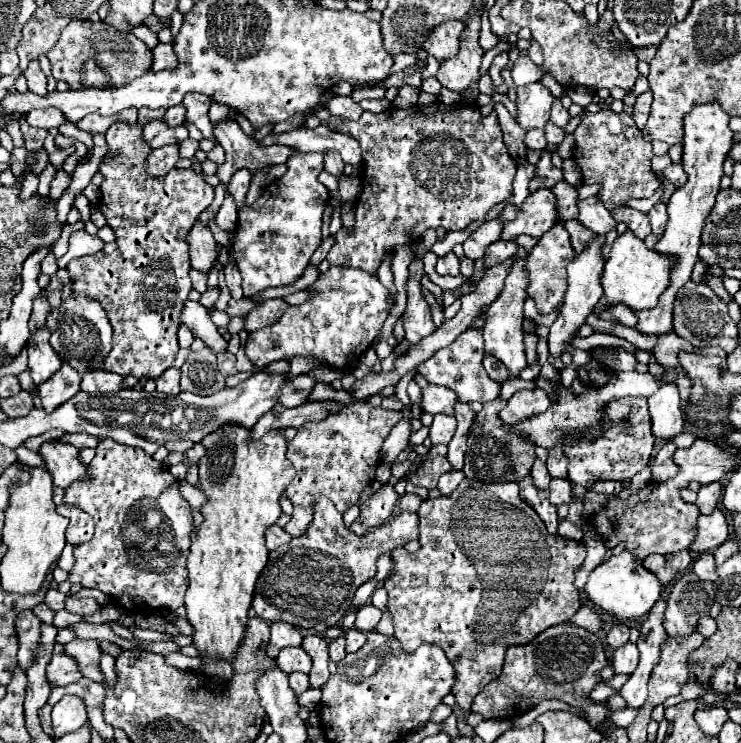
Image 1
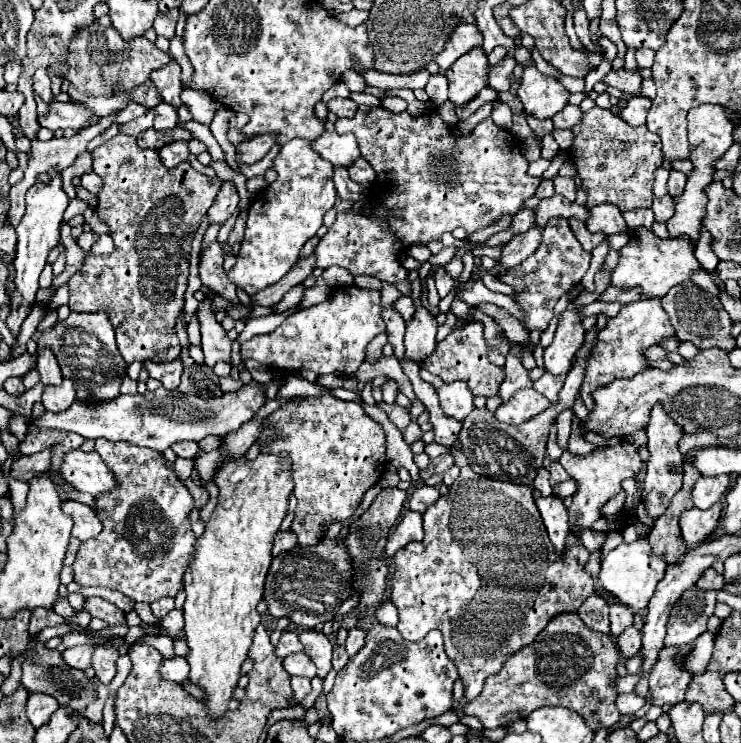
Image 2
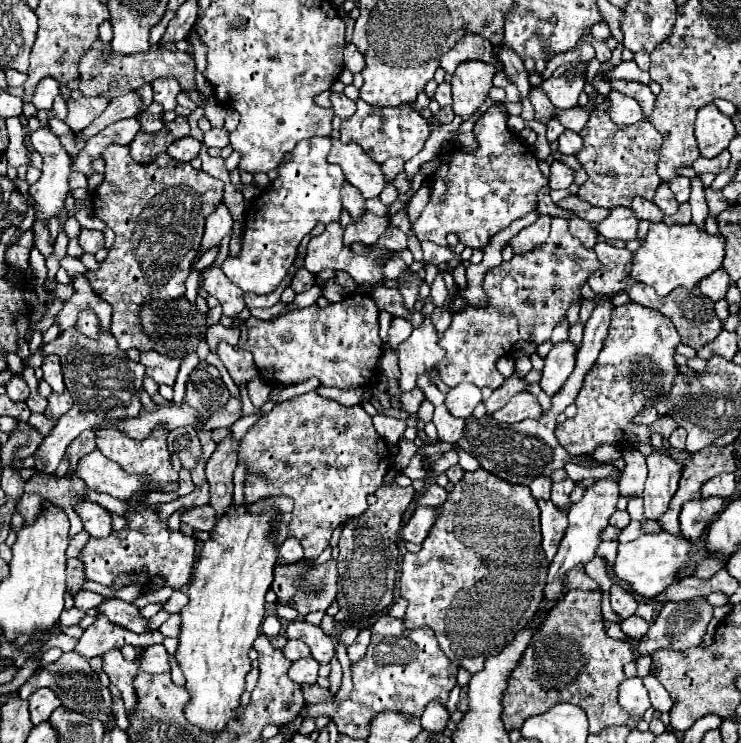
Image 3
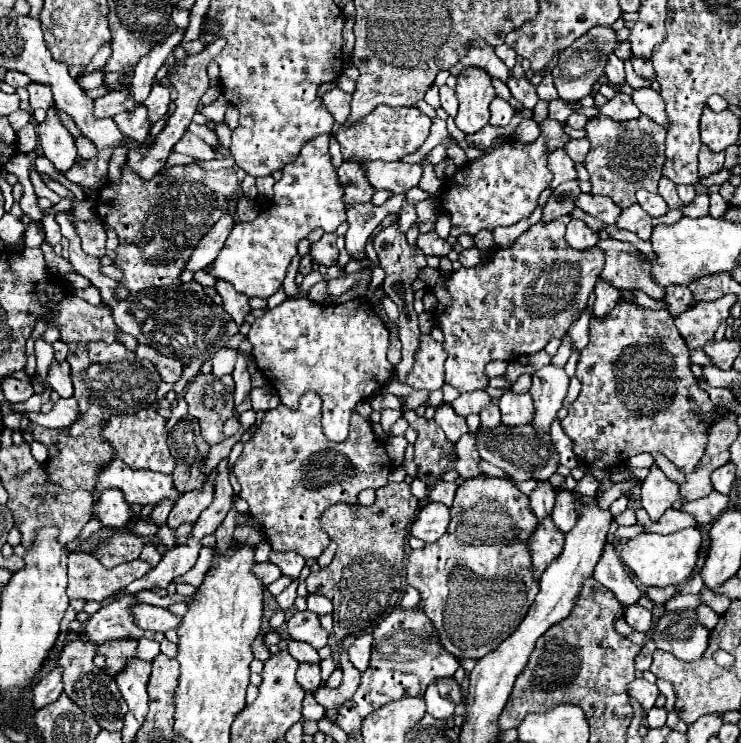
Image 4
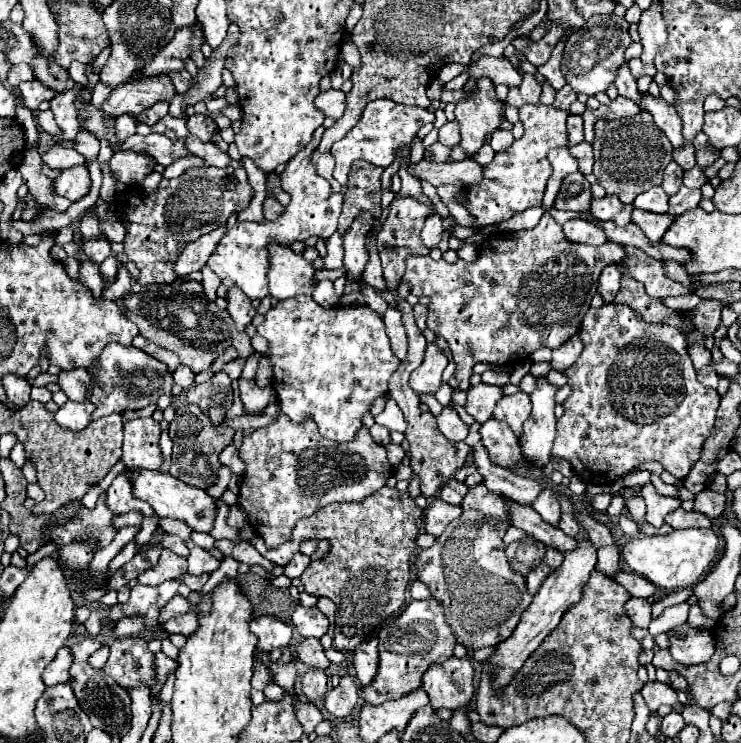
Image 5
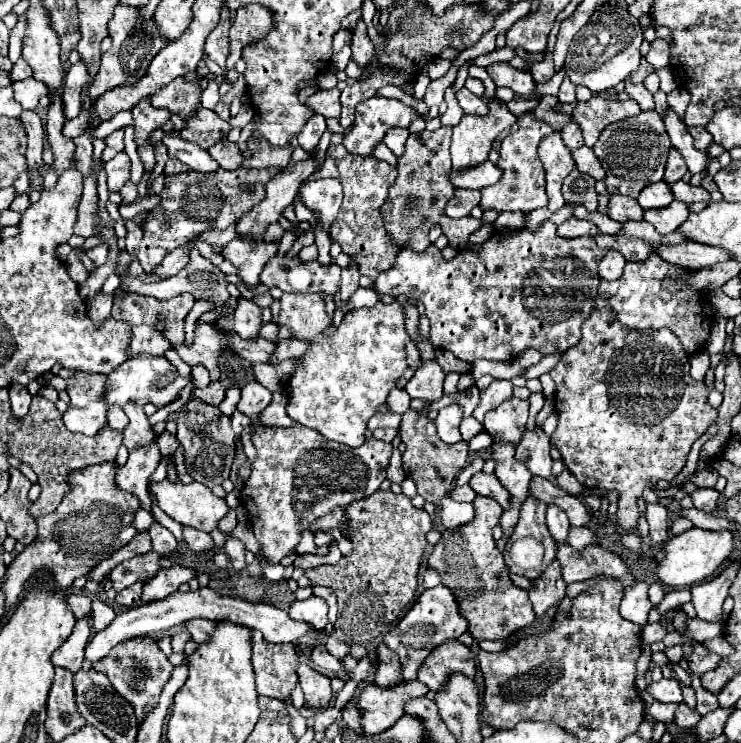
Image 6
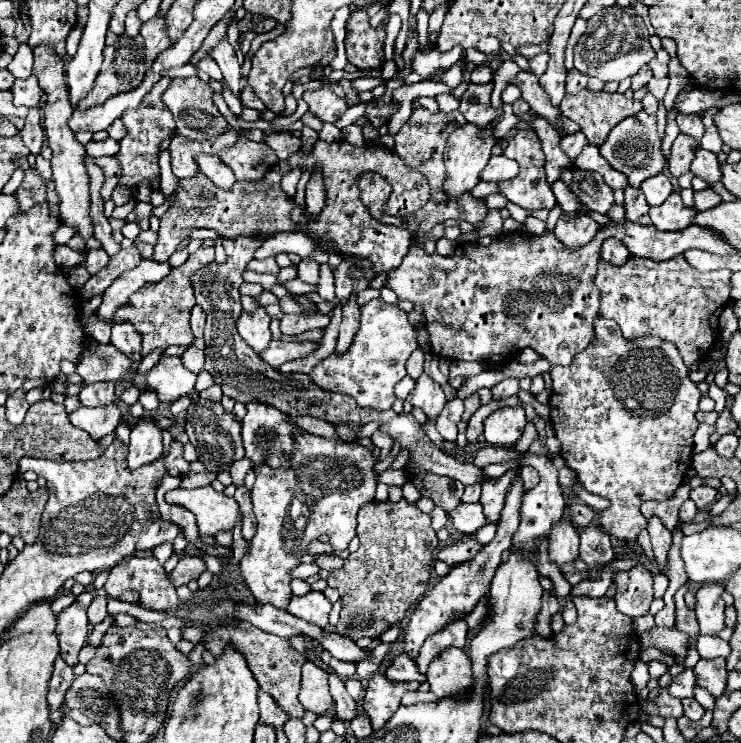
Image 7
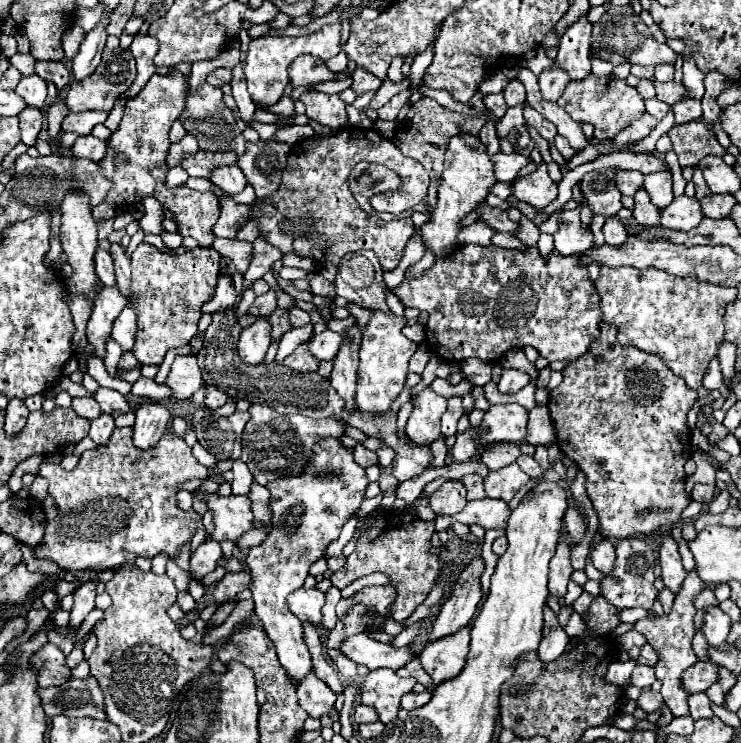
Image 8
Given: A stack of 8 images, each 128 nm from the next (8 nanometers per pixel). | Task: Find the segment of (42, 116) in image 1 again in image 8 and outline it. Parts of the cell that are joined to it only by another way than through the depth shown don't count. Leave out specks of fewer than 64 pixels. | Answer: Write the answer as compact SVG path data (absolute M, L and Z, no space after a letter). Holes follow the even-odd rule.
M206 82L200 84L198 90L188 88L186 108L178 120L182 122L186 132L198 140L200 148L204 148L204 150L236 150L236 154L244 152L246 140L242 136L242 128L236 124L228 106L222 102L222 90L220 88L214 88Z

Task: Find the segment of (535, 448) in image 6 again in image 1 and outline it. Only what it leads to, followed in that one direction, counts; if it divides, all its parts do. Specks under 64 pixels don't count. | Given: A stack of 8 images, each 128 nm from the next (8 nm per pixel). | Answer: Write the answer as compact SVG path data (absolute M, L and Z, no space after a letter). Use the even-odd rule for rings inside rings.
M594 236L590 240L590 244L584 248L584 252L574 256L574 260L568 264L568 290L564 296L564 306L562 306L558 318L554 320L554 324L550 326L550 334L548 334L548 346L550 346L552 356L560 356L562 350L568 348L568 340L574 338L576 330L584 324L586 316L594 310L594 306L598 304L598 300L602 296L600 276L604 270L604 256L602 256L604 244L606 244L604 236Z

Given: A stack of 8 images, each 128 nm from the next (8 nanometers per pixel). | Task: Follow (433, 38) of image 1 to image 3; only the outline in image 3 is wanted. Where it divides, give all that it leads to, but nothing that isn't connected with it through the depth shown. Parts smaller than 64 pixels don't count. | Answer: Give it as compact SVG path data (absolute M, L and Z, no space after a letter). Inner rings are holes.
M466 34L462 36L456 46L446 52L440 58L440 66L452 74L456 70L456 66L464 60L482 60L482 62L494 62L492 60L492 44L480 36L480 34Z

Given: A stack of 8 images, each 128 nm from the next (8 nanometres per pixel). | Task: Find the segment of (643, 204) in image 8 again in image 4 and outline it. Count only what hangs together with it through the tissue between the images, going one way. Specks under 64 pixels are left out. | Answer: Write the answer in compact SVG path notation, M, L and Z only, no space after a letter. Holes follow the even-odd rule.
M578 194L574 204L576 204L576 208L602 220L604 224L616 224L616 216L620 216L620 208L616 204L612 204L612 200L608 200L606 196Z

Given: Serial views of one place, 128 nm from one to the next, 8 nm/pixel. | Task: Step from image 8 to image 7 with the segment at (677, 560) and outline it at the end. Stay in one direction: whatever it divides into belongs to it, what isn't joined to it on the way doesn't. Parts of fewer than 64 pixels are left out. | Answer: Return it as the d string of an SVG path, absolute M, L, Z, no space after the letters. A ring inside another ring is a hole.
M652 516L648 520L648 532L652 538L652 552L656 556L660 570L662 570L666 566L666 560L668 560L668 548L672 544L672 532L660 522L658 516Z

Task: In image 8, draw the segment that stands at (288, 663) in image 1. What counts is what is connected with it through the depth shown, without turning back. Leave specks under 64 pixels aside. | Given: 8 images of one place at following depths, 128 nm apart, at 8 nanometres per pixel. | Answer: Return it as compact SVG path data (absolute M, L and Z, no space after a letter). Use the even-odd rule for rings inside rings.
M312 670L300 680L298 700L300 700L300 706L308 712L308 716L322 718L324 714L332 712L336 694L326 686L326 682L316 678L316 674Z

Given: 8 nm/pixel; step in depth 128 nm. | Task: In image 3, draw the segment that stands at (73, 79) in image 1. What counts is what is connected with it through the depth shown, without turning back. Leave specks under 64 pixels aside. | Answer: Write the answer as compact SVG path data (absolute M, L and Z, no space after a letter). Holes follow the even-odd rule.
M100 38L94 40L94 44L86 50L86 54L80 58L80 64L78 64L78 72L80 72L80 92L82 96L104 96L104 98L116 98L130 92L130 90L136 90L140 88L144 83L154 81L160 76L174 76L180 84L182 84L182 90L188 90L188 88L196 88L194 86L194 58L188 56L186 52L170 52L162 46L150 46L148 52L140 52L140 54L132 54L132 56L120 56L120 54L114 54L112 52L112 46L110 44L104 44Z

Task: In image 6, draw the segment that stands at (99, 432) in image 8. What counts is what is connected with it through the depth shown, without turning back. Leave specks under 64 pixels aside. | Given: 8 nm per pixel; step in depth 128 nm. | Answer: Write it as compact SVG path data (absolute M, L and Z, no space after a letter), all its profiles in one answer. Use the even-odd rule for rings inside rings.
M98 400L84 408L76 408L70 404L68 410L62 414L62 420L70 432L94 436L100 428L104 428L106 414L108 414L108 406L102 404L102 400Z

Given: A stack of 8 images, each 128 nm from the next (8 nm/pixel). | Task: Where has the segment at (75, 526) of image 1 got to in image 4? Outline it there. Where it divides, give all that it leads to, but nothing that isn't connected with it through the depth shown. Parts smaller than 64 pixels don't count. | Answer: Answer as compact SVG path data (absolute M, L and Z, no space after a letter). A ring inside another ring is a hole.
M116 488L104 490L92 506L92 516L100 520L102 526L122 528L130 520L130 504L116 492Z

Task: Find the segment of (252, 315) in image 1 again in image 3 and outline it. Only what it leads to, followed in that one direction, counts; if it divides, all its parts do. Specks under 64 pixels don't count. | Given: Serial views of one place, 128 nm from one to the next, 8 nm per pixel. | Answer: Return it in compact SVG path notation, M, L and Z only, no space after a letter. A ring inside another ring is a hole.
M300 268L300 270L296 272L296 276L292 278L292 282L290 282L290 288L292 288L296 294L300 294L300 292L312 288L312 286L314 286L314 276L312 276L306 268Z

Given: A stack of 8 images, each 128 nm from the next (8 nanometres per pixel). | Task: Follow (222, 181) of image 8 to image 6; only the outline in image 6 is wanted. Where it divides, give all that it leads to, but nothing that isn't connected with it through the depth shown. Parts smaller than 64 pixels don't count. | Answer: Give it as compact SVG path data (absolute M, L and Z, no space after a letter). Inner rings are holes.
M164 134L160 140L168 148L168 156L184 162L190 170L196 172L216 172L218 164L208 156L206 150L202 150L198 144L182 140L180 134Z

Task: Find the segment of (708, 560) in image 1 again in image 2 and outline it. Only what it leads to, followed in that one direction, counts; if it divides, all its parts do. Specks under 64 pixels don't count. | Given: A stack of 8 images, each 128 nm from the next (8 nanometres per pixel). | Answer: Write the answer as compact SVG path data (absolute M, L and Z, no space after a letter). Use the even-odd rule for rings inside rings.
M712 566L702 574L702 578L696 582L700 590L720 590L724 586L724 576L718 574Z

